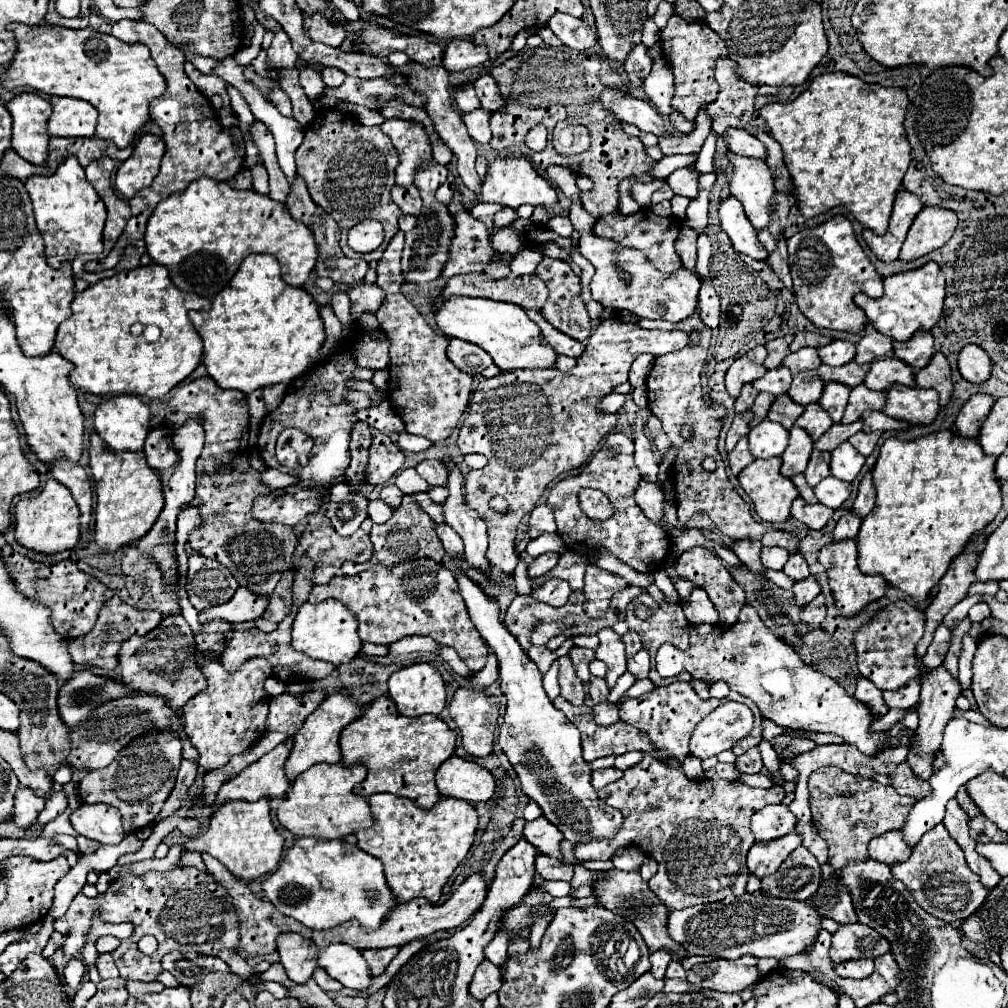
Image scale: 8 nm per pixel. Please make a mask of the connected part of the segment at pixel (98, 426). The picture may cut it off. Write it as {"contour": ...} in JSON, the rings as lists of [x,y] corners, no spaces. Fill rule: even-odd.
{"contour":[[[113,395],[95,411],[95,431],[115,451],[141,451],[149,429],[149,405],[137,395]]]}

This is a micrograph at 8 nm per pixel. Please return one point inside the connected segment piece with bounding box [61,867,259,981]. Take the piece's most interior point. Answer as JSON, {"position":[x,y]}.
{"position":[183,908]}

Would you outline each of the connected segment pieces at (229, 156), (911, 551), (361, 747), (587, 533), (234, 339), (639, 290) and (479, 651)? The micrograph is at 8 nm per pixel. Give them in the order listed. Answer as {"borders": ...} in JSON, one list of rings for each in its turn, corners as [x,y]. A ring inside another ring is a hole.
{"borders":[[[[123,19],[123,21],[113,23],[111,35],[129,45],[131,43],[147,45],[151,51],[151,57],[155,59],[159,71],[163,73],[163,77],[167,81],[165,97],[177,99],[181,105],[181,121],[171,127],[161,127],[167,149],[165,149],[165,155],[161,161],[161,171],[159,171],[157,179],[143,191],[137,191],[135,197],[129,201],[133,217],[129,219],[125,231],[127,231],[127,239],[131,239],[131,243],[133,243],[137,239],[143,239],[147,219],[151,217],[151,211],[157,207],[159,201],[167,199],[169,195],[173,195],[177,191],[187,189],[187,185],[199,177],[211,177],[215,181],[233,179],[243,169],[243,159],[237,153],[237,149],[233,147],[233,139],[231,139],[229,131],[219,123],[217,113],[209,107],[209,99],[203,93],[199,93],[197,87],[193,85],[193,81],[185,75],[185,71],[183,71],[185,55],[175,45],[171,45],[155,25],[151,25],[147,21]]],[[[939,431],[939,433],[931,433],[927,437],[921,437],[921,439],[915,439],[915,441],[901,441],[897,437],[891,437],[887,439],[883,445],[881,445],[881,453],[879,453],[879,459],[873,467],[873,487],[875,487],[875,507],[873,511],[863,519],[861,523],[861,529],[859,529],[859,535],[857,535],[857,563],[859,563],[859,569],[861,573],[865,575],[881,575],[889,585],[893,587],[899,587],[901,591],[905,591],[909,597],[913,597],[915,601],[925,601],[927,595],[931,593],[931,589],[939,583],[939,579],[947,573],[949,565],[951,565],[951,559],[955,555],[961,555],[963,549],[967,547],[967,543],[979,533],[983,531],[993,519],[995,515],[999,513],[1001,509],[1001,491],[999,491],[999,483],[995,481],[993,477],[993,471],[995,471],[995,457],[991,455],[985,455],[983,449],[979,447],[979,441],[977,439],[961,439],[955,431]]],[[[379,697],[365,713],[349,723],[341,733],[341,763],[361,763],[367,767],[367,779],[359,785],[359,795],[393,793],[409,797],[421,809],[431,809],[439,801],[435,785],[437,767],[455,751],[457,733],[437,715],[423,715],[409,719],[399,715],[389,697]]],[[[611,433],[603,447],[589,459],[583,471],[575,477],[567,477],[559,481],[547,495],[547,505],[555,511],[557,533],[563,537],[567,547],[575,553],[589,555],[595,551],[609,551],[629,567],[639,573],[653,573],[663,567],[669,553],[669,535],[651,523],[643,511],[635,503],[635,487],[641,475],[633,461],[633,441],[623,433]],[[581,487],[593,487],[603,491],[613,507],[613,515],[607,521],[591,521],[581,509],[577,501],[577,493]]],[[[249,255],[231,283],[215,297],[213,307],[209,311],[189,311],[189,317],[203,339],[203,365],[209,375],[219,387],[237,389],[245,395],[277,383],[289,385],[317,361],[325,343],[325,327],[315,299],[305,289],[295,289],[283,281],[279,261],[273,255]]],[[[579,201],[571,203],[569,219],[573,227],[581,233],[579,239],[579,253],[589,259],[589,263],[595,267],[595,275],[591,281],[591,293],[593,299],[599,301],[603,307],[611,307],[615,311],[629,311],[635,317],[641,319],[665,319],[671,323],[679,323],[687,317],[691,317],[697,309],[697,295],[701,289],[701,281],[695,273],[687,269],[677,269],[675,273],[667,275],[655,269],[649,259],[631,247],[623,247],[611,239],[601,239],[593,235],[595,219],[587,215],[583,205]]],[[[415,559],[409,563],[393,565],[393,567],[383,567],[383,565],[373,565],[367,571],[361,571],[353,577],[333,577],[331,583],[327,585],[315,585],[309,593],[309,603],[321,603],[323,599],[337,599],[343,605],[347,605],[359,619],[359,637],[369,643],[381,643],[381,645],[391,645],[403,637],[411,635],[425,635],[435,639],[441,645],[453,647],[459,657],[465,661],[465,665],[471,671],[481,671],[487,661],[487,645],[483,643],[479,631],[471,623],[471,617],[467,615],[467,607],[463,603],[463,597],[459,595],[459,585],[453,573],[441,565],[435,563],[433,559]]]]}

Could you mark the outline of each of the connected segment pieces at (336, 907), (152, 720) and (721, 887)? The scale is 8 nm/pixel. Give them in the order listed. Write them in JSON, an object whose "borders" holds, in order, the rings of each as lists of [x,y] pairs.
{"borders":[[[[301,837],[287,851],[275,873],[261,881],[265,899],[287,917],[311,929],[331,929],[357,919],[363,927],[379,927],[391,907],[397,905],[387,891],[383,865],[347,841]]],[[[143,695],[143,697],[123,697],[123,699],[115,699],[111,703],[103,703],[99,705],[99,709],[93,711],[93,715],[87,717],[87,721],[83,725],[79,725],[77,729],[69,731],[69,739],[71,739],[71,751],[65,759],[65,765],[73,767],[73,769],[103,769],[107,767],[113,759],[115,753],[125,747],[133,737],[143,735],[145,731],[149,731],[151,727],[155,729],[175,729],[183,741],[183,757],[185,759],[195,759],[195,763],[199,761],[199,753],[191,747],[191,743],[187,743],[187,735],[183,733],[183,723],[181,717],[177,717],[163,699],[159,697],[151,697],[151,695]]],[[[647,753],[639,765],[625,771],[623,779],[607,785],[607,799],[611,799],[611,807],[621,811],[623,827],[611,839],[597,839],[591,843],[575,845],[573,855],[579,861],[609,861],[613,857],[613,851],[625,845],[639,847],[645,855],[657,859],[659,863],[659,871],[649,881],[649,887],[669,909],[683,909],[691,905],[721,901],[729,895],[739,897],[745,893],[749,877],[745,857],[749,847],[755,843],[755,837],[749,829],[751,815],[765,805],[781,803],[783,797],[785,791],[779,785],[775,785],[773,789],[755,789],[731,781],[687,779],[681,769],[671,769],[667,763],[661,763]]]]}

